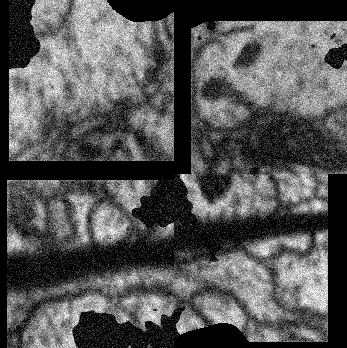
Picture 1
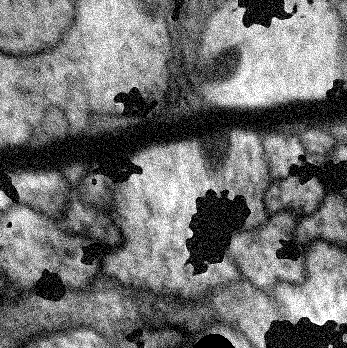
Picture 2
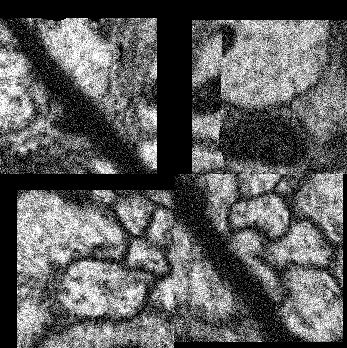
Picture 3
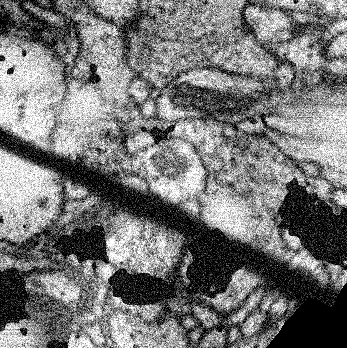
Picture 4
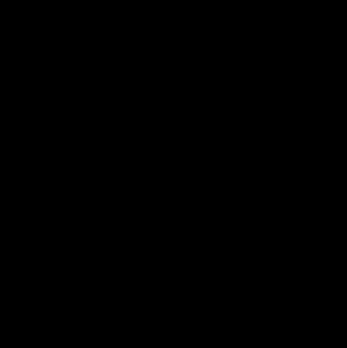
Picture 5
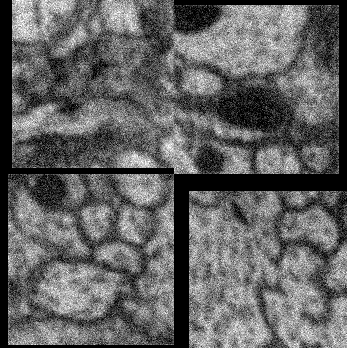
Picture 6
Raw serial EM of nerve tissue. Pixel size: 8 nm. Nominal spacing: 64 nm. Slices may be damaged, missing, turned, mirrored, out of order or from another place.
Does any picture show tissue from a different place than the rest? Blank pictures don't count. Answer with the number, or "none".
4

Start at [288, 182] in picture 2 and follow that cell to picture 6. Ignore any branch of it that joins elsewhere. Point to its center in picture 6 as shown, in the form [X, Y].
[319, 228]

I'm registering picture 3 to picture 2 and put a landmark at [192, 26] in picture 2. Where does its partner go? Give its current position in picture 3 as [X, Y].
[150, 40]

